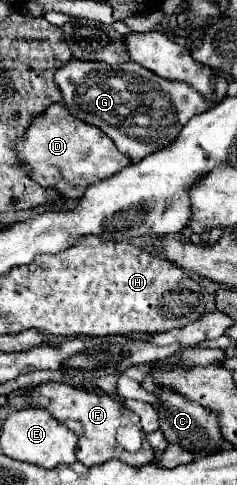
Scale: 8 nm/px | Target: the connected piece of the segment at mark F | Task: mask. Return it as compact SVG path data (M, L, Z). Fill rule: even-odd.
M42 383L36 385L30 393L28 393L28 405L30 407L42 407L44 411L48 411L52 417L56 417L60 423L68 425L68 429L72 429L78 435L78 449L76 449L76 457L80 463L84 463L86 467L92 465L100 465L106 463L108 459L120 459L132 467L140 467L146 463L154 461L154 451L148 445L148 441L142 443L142 449L136 453L124 451L118 447L114 435L116 429L120 425L140 425L140 419L136 417L136 413L128 411L120 399L114 399L110 395L96 395L90 391L84 391L80 387L70 387L66 383Z

